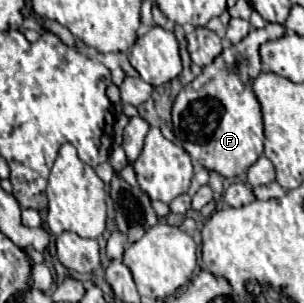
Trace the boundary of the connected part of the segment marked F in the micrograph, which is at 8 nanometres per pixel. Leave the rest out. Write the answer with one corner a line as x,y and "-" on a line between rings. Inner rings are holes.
268,23
262,29
252,29
238,47
234,45
224,49
190,85
178,93
172,105
174,135
198,167
232,179
246,173
248,167
262,155
262,113
250,83
261,72
260,45
270,39
280,39
284,33
286,29
280,23

